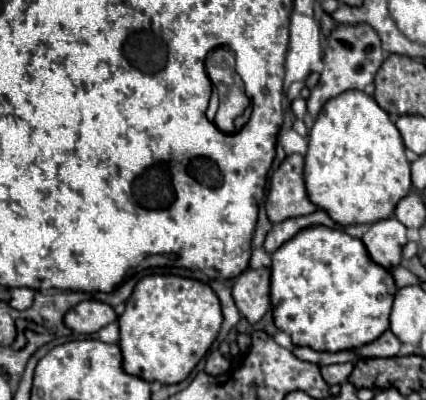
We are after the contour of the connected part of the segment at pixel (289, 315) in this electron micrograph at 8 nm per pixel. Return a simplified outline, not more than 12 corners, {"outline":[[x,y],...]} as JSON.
{"outline":[[341,228],[271,256],[271,306],[295,346],[361,348],[395,282]]}

